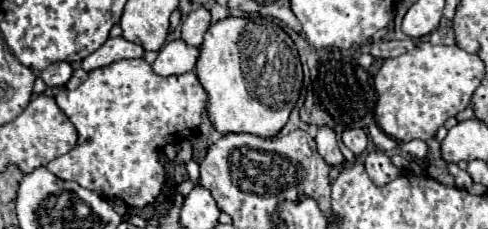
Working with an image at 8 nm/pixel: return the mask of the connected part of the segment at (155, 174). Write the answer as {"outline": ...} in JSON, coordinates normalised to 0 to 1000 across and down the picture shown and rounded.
{"outline":[[[279,253],[180,314],[180,341],[152,393],[123,384],[115,410],[115,454],[156,550],[160,620],[143,672],[107,699],[94,734],[111,769],[160,795],[168,821],[189,830],[209,865],[246,865],[262,900],[303,900],[328,865],[340,803],[340,725],[332,699],[336,638],[373,620],[377,585],[385,603],[410,568],[414,498],[426,463],[426,410],[398,314],[332,341],[311,314],[295,253]]]}

